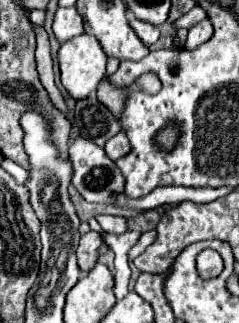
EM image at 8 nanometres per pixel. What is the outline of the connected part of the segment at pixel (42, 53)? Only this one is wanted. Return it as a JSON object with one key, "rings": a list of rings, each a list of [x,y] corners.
{"rings":[[[33,24],[32,29],[36,36],[35,59],[37,64],[37,71],[39,73],[40,81],[43,87],[48,91],[51,101],[60,109],[65,115],[69,114],[69,110],[65,103],[61,92],[55,85],[53,60],[50,53],[50,42],[46,31],[42,27]]]}

